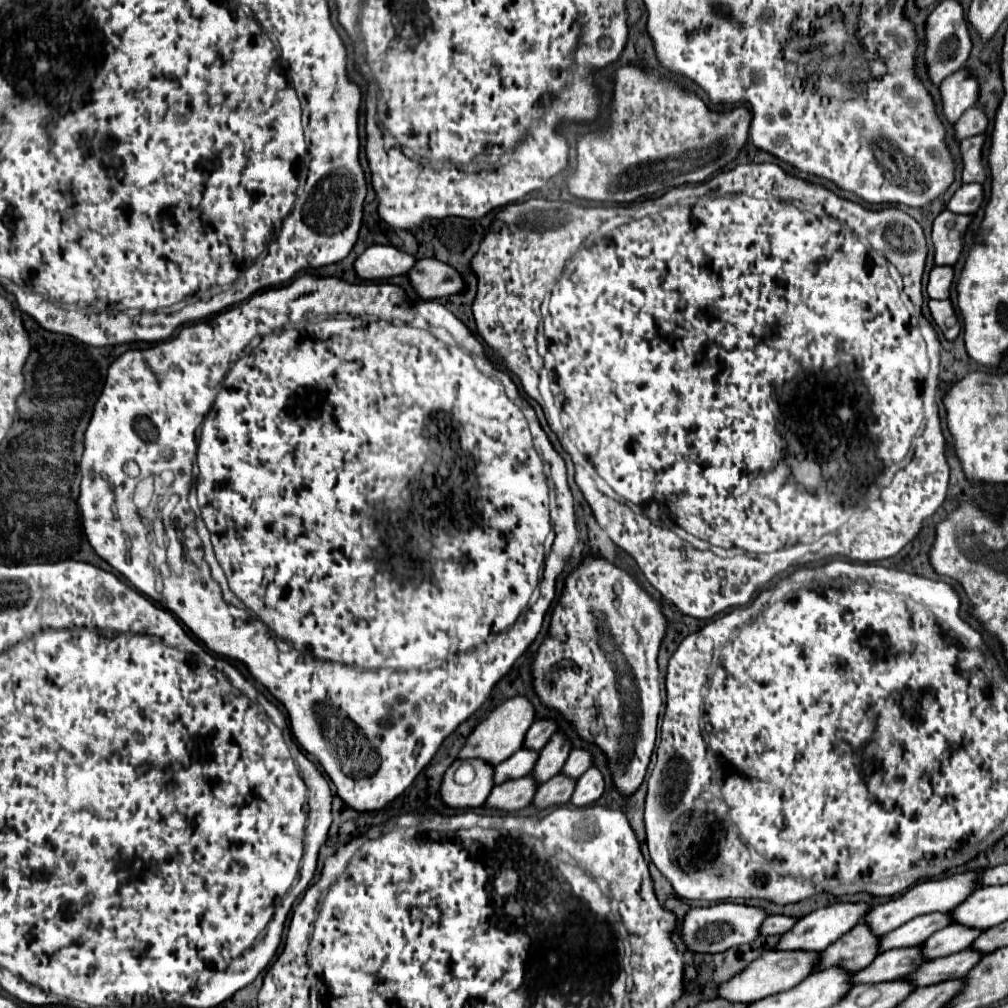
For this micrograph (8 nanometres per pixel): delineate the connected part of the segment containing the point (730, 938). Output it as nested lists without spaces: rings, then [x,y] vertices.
[[[719,902],[707,908],[691,908],[683,922],[683,942],[693,952],[725,952],[739,944],[749,944],[761,936],[761,924],[767,912],[757,906]]]

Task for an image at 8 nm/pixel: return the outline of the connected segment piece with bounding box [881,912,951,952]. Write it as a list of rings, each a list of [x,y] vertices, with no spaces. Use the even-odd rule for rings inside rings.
[[[933,912],[925,916],[913,918],[909,924],[903,924],[901,928],[891,930],[881,938],[881,952],[891,948],[903,948],[903,946],[915,946],[925,942],[929,934],[935,934],[937,930],[945,928],[949,922],[949,912]]]

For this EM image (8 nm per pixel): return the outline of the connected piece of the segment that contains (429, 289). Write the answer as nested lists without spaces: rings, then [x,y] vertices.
[[[437,258],[417,260],[417,264],[409,270],[409,280],[411,280],[415,292],[423,300],[451,296],[451,294],[459,294],[463,290],[461,274],[453,266],[449,266]]]

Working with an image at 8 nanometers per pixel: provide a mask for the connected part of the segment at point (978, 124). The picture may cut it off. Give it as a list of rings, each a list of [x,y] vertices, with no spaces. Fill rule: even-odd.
[[[973,106],[969,110],[965,110],[965,114],[957,120],[955,124],[955,136],[959,140],[967,138],[967,136],[975,136],[975,134],[983,134],[987,130],[987,114],[983,112],[983,108]]]

